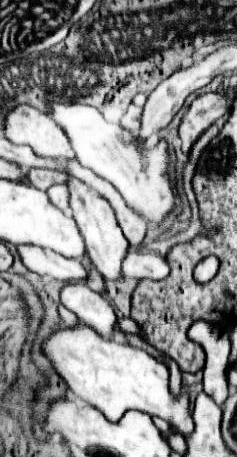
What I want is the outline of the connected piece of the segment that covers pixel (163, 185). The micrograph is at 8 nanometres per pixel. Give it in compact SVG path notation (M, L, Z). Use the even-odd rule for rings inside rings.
M48 100L46 112L68 136L76 160L82 166L94 170L110 184L114 184L114 188L122 194L122 198L130 208L134 208L138 214L142 214L146 220L154 224L162 222L164 216L174 212L178 198L170 184L170 172L168 172L170 160L168 160L168 146L164 140L152 148L144 148L138 142L138 138L132 132L124 130L122 126L110 122L104 122L102 126L100 116L88 118L86 112L98 112L94 106L88 104L78 104L78 102L64 104L64 102Z

